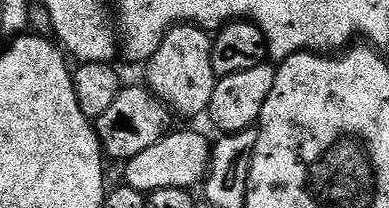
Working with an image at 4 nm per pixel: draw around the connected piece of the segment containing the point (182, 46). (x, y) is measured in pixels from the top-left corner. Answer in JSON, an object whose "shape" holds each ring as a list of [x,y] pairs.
{"shape":[[[174,25],[166,33],[165,38],[159,43],[153,58],[144,66],[145,81],[150,93],[169,110],[170,114],[181,117],[197,117],[208,110],[211,103],[211,91],[215,91],[218,83],[218,77],[211,67],[211,47],[213,46],[213,37],[206,30],[197,25]]]}

